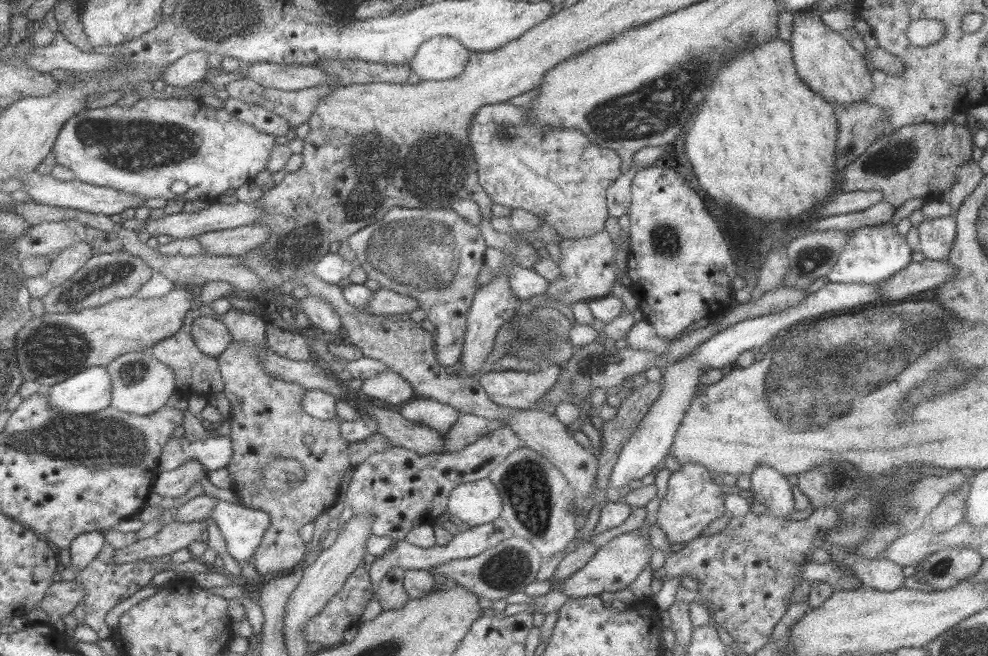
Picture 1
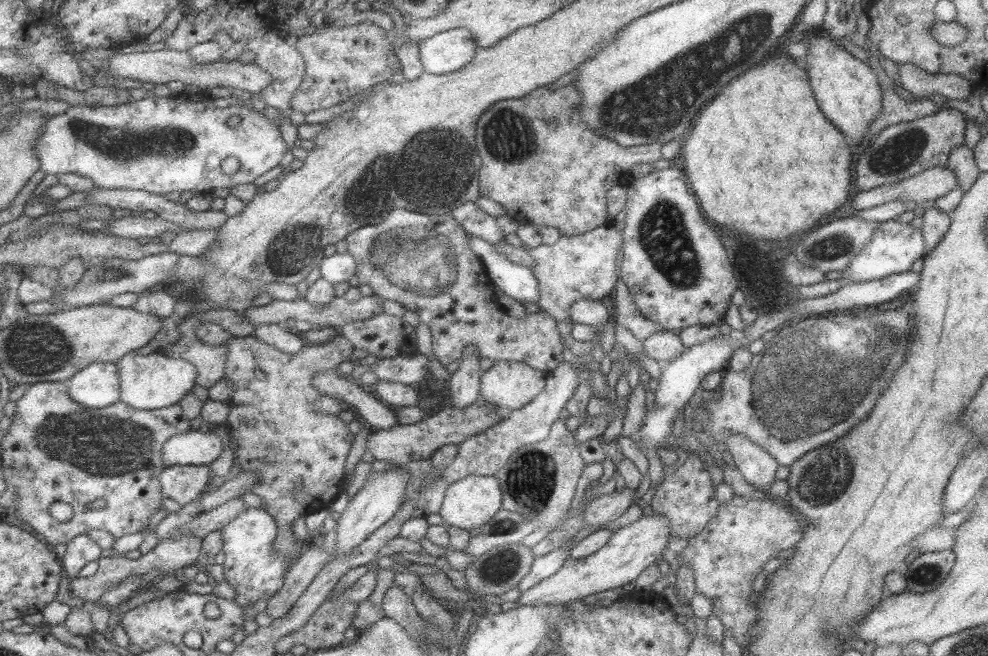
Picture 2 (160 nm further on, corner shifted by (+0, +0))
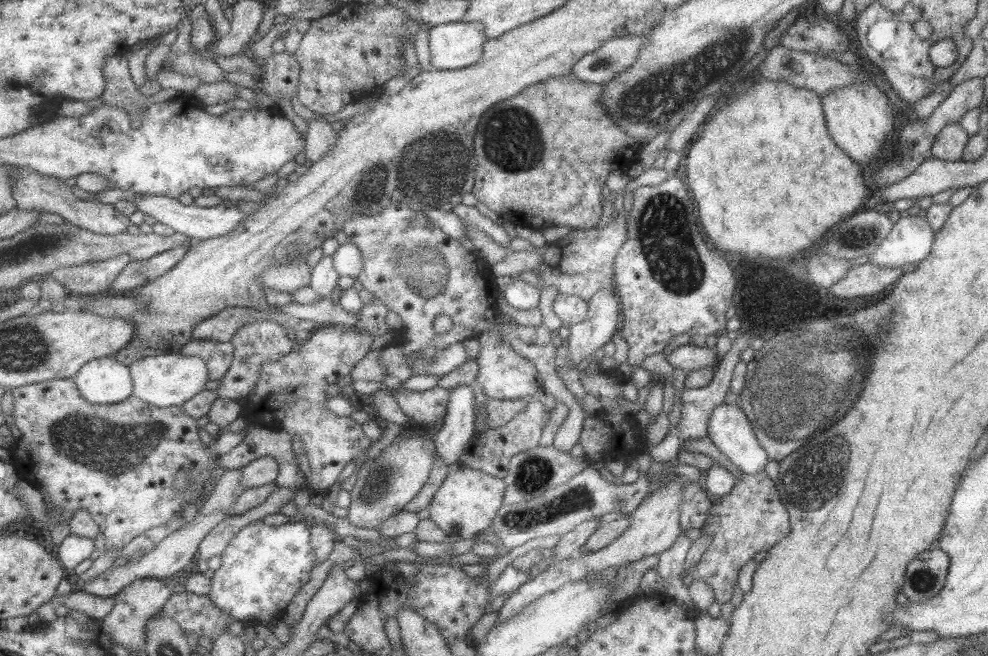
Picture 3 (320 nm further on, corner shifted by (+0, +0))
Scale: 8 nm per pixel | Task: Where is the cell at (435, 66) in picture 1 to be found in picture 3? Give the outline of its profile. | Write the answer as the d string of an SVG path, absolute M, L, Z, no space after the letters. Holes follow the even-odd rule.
M447 22L428 30L432 69L455 70L479 60L486 36L477 22Z

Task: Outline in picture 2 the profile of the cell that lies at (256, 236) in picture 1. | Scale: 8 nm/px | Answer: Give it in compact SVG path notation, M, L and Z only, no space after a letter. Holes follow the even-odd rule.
M219 230L181 231L168 244L168 250L180 255L199 256L215 243Z

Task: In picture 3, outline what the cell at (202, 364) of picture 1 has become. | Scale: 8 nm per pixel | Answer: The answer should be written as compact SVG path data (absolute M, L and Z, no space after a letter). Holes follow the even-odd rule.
M192 338L184 347L183 354L187 356L200 356L207 362L211 380L225 378L227 369L232 361L232 344L230 341L201 340Z

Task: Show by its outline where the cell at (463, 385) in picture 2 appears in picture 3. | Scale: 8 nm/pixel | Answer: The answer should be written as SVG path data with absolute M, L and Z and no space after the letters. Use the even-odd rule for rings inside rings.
M458 384L450 389L446 415L433 435L434 455L448 469L455 467L461 451L473 438L475 412L473 410L473 385Z

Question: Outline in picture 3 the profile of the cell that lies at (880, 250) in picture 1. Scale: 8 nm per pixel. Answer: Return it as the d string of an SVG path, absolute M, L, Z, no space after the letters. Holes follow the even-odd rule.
M915 212L897 215L889 234L869 254L867 262L887 268L901 267L907 262L918 263L928 256L934 233Z

